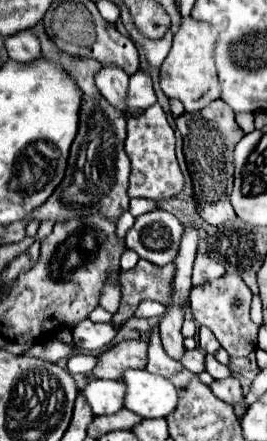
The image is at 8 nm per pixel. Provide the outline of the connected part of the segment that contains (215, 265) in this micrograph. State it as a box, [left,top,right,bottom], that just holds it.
[193,254,225,286]

